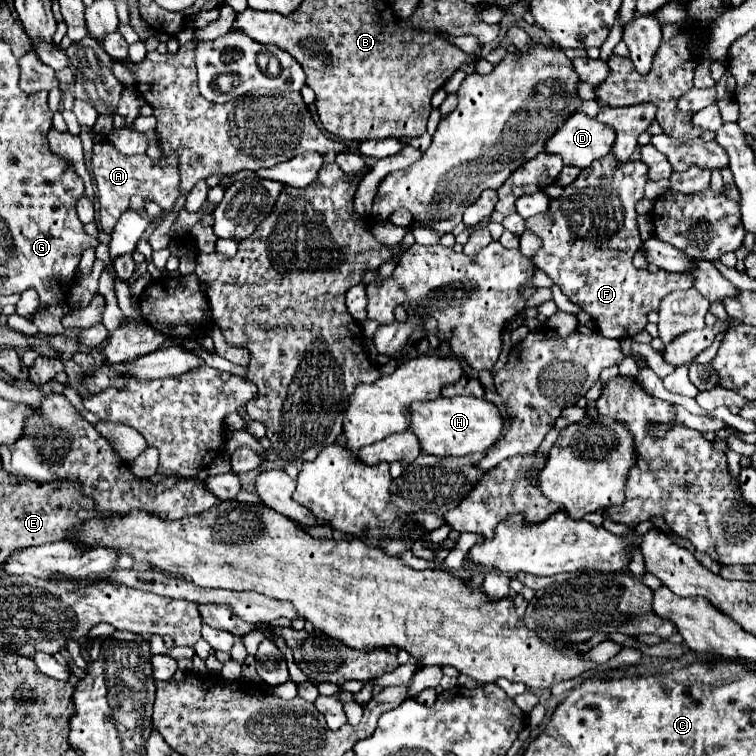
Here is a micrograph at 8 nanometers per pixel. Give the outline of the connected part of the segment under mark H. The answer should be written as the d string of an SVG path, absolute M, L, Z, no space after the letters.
M455 396L411 404L411 430L417 434L423 452L435 456L483 454L501 438L503 422L499 408L485 398Z

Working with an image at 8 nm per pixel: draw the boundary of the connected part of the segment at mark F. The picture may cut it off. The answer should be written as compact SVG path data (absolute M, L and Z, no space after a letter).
M613 156L607 158L607 164L595 162L595 166L585 168L575 182L571 182L563 196L551 202L551 210L547 214L539 214L535 218L527 218L527 230L537 234L543 246L533 256L533 264L543 270L561 292L573 302L579 304L597 324L603 336L611 338L629 338L641 332L647 324L647 314L651 310L659 310L659 302L673 290L689 290L695 284L691 274L679 272L647 272L633 266L635 246L641 244L637 230L637 212L635 202L643 198L643 188L647 184L647 166L639 160L615 162Z

